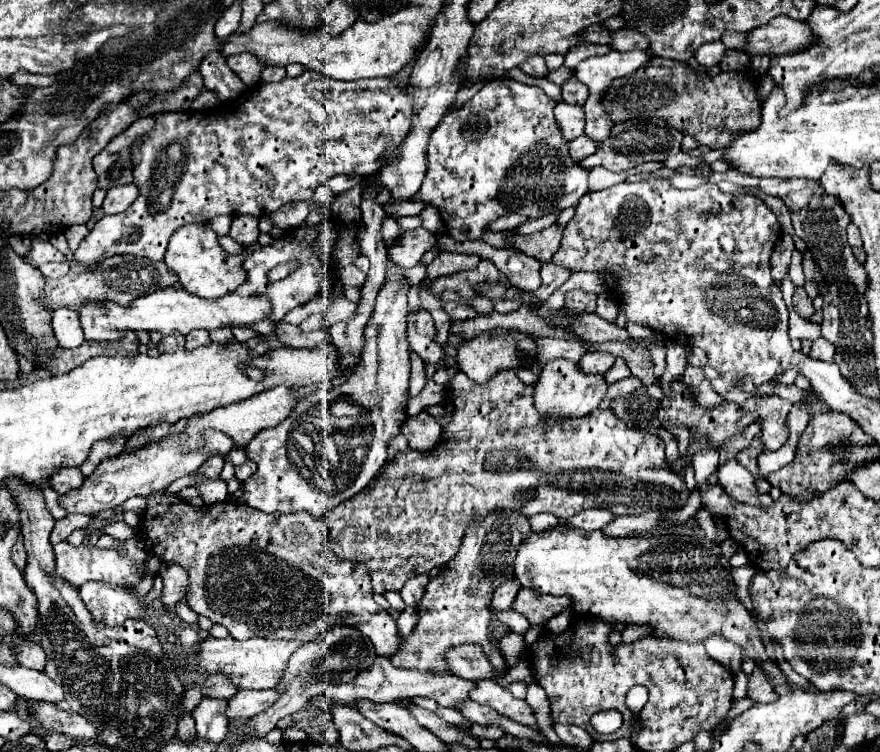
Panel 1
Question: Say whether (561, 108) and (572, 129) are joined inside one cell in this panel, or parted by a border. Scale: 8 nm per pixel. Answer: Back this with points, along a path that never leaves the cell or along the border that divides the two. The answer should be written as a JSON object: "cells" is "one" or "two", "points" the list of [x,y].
{"cells":"one","points":[[566,119]]}

